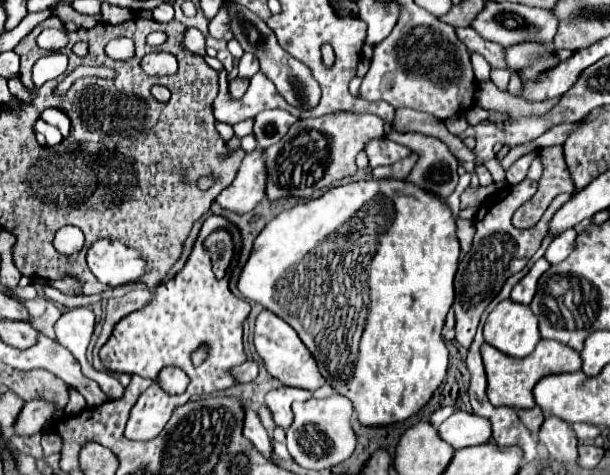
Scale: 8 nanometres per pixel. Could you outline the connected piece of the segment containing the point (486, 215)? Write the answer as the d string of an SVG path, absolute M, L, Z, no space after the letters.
M524 179L516 187L506 187L502 191L500 199L496 199L494 203L492 203L492 195L488 195L482 201L482 205L480 205L476 217L474 217L474 225L476 225L474 243L472 243L472 249L460 259L458 271L456 271L456 279L454 279L454 291L456 291L456 297L454 297L456 341L462 347L466 347L466 349L474 341L474 335L476 335L476 329L478 329L478 323L480 323L480 317L482 317L484 309L500 293L500 289L506 283L506 279L526 267L526 263L532 259L532 255L542 245L542 239L550 231L548 223L550 223L552 215L556 213L558 207L562 207L570 199L570 195L566 195L566 193L558 195L550 203L550 207L544 211L542 219L534 227L530 227L530 229L516 229L512 225L512 215L514 215L514 211L520 205L524 205L526 201L530 201L534 197L536 189L538 189L536 181Z

